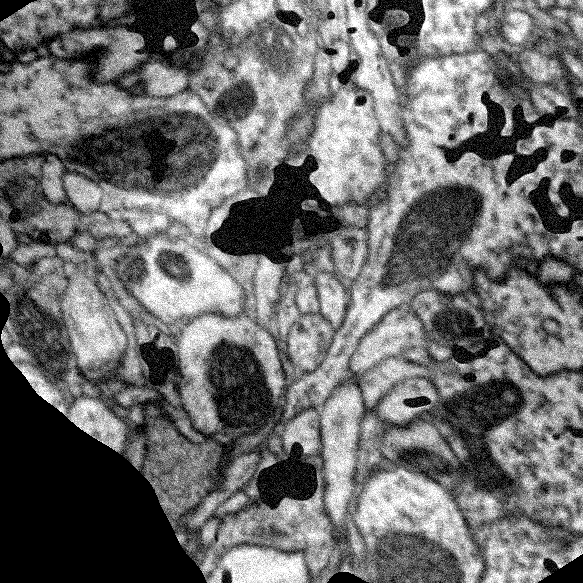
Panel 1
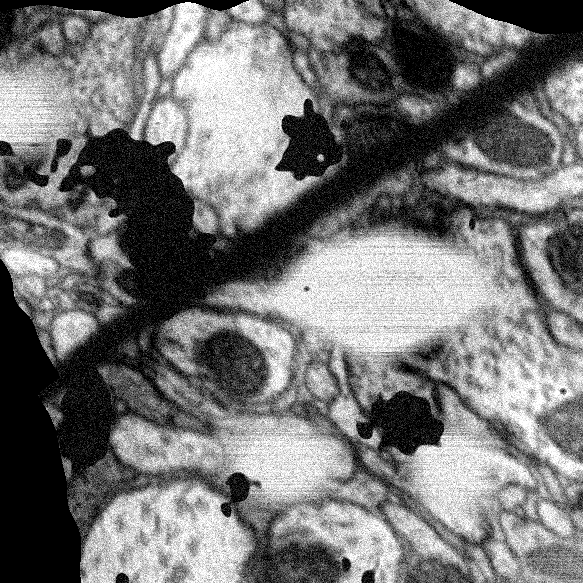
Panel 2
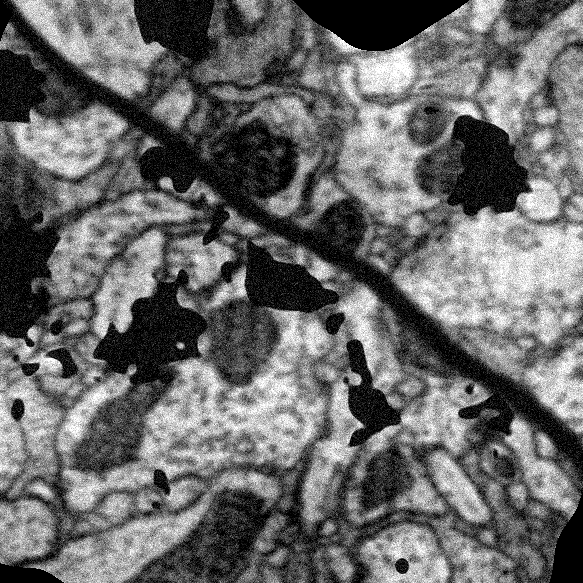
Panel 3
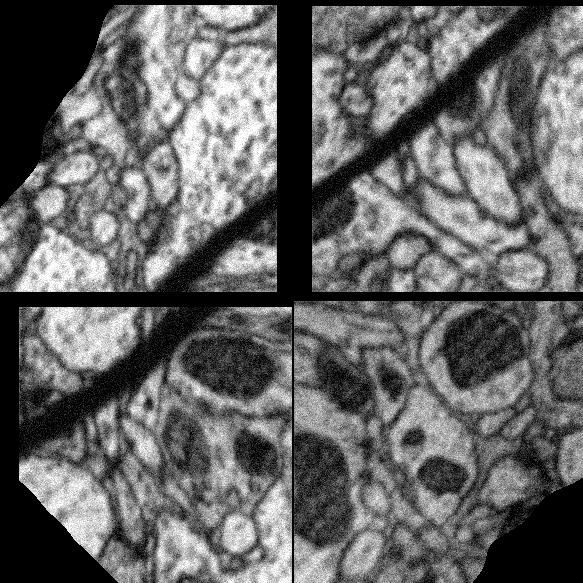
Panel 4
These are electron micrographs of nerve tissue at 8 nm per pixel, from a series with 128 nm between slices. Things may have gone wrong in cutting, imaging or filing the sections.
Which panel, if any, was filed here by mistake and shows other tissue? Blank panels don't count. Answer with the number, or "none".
none

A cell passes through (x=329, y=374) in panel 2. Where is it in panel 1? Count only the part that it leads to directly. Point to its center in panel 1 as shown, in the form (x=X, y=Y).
(x=308, y=343)

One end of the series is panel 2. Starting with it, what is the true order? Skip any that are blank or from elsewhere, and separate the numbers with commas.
2, 3, 4, 1

